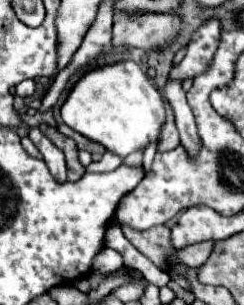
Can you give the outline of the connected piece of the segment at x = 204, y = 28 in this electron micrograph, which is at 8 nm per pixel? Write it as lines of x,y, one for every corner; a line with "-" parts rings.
210,20
210,22
202,24
198,28
198,32
192,34
184,60
172,68
168,78
186,80
186,78
200,76
200,72
206,72
206,68
210,68
210,60
214,60
218,40
220,40
218,20

